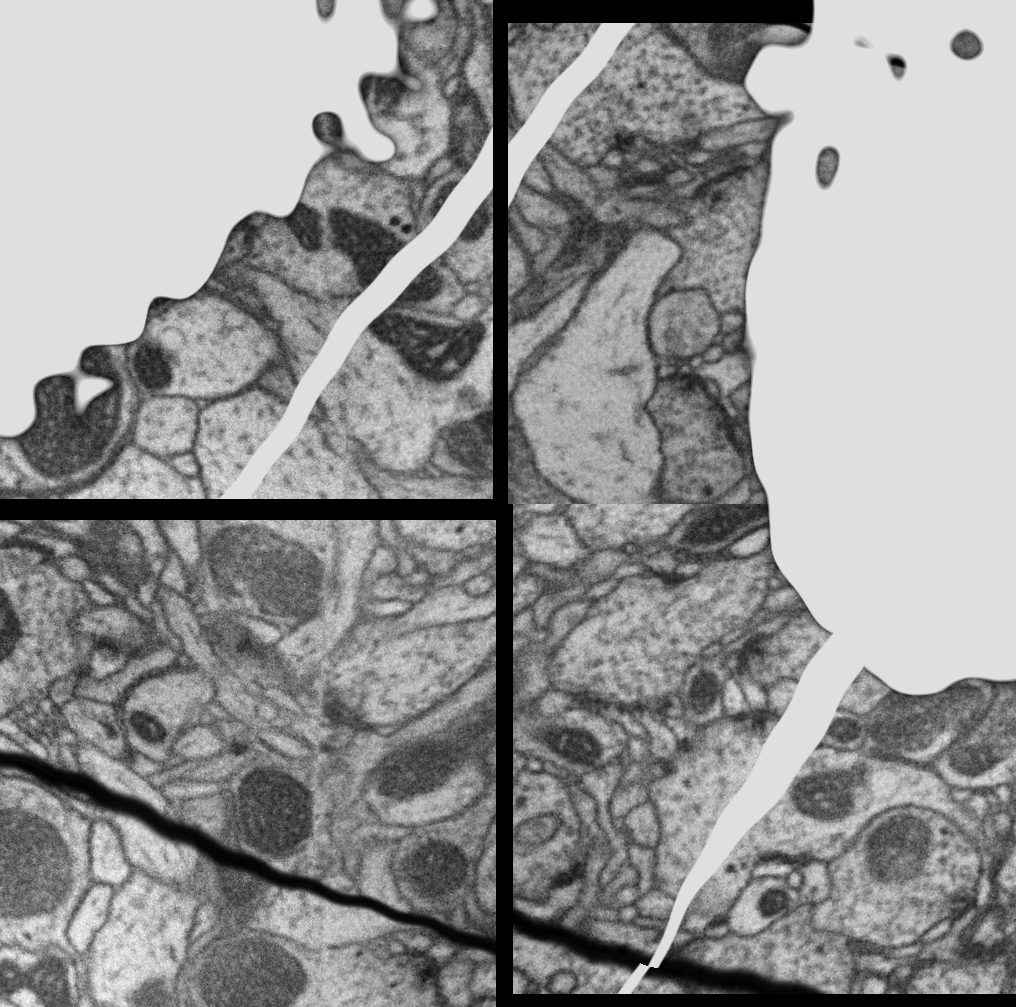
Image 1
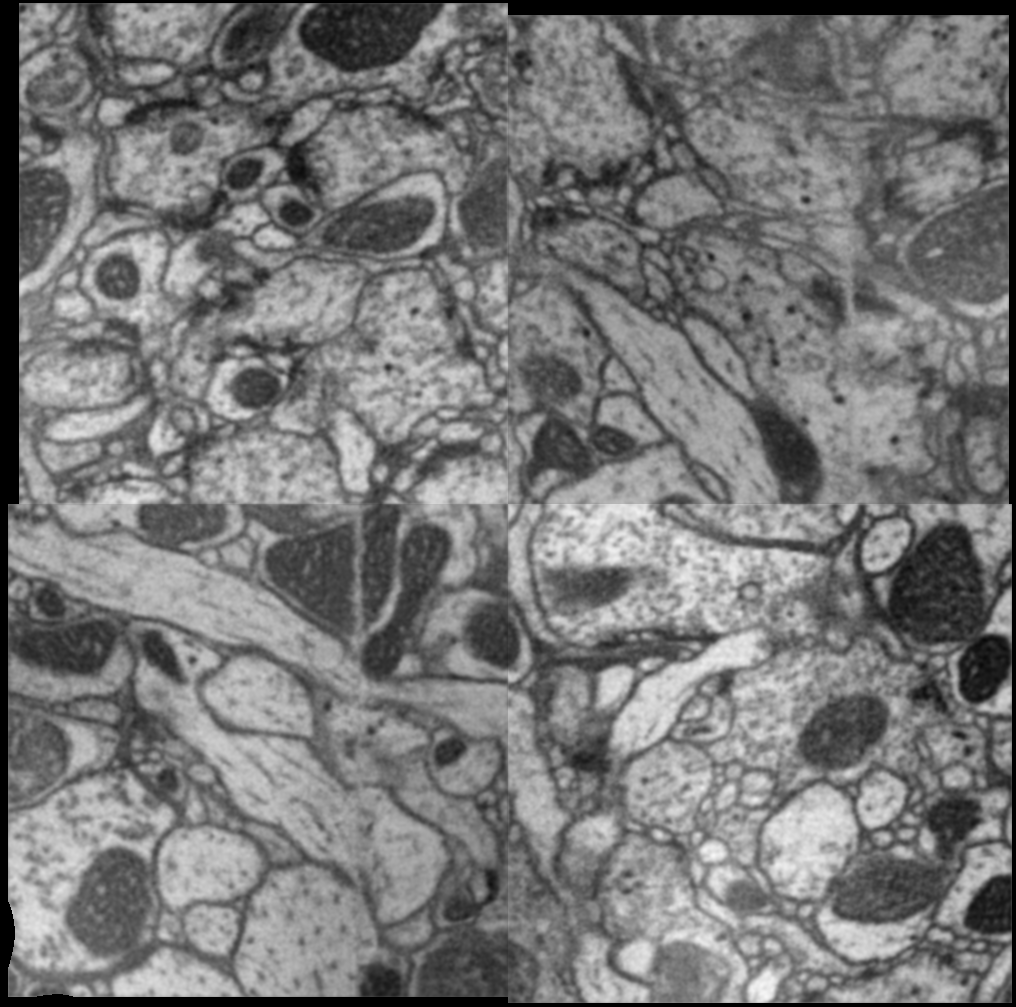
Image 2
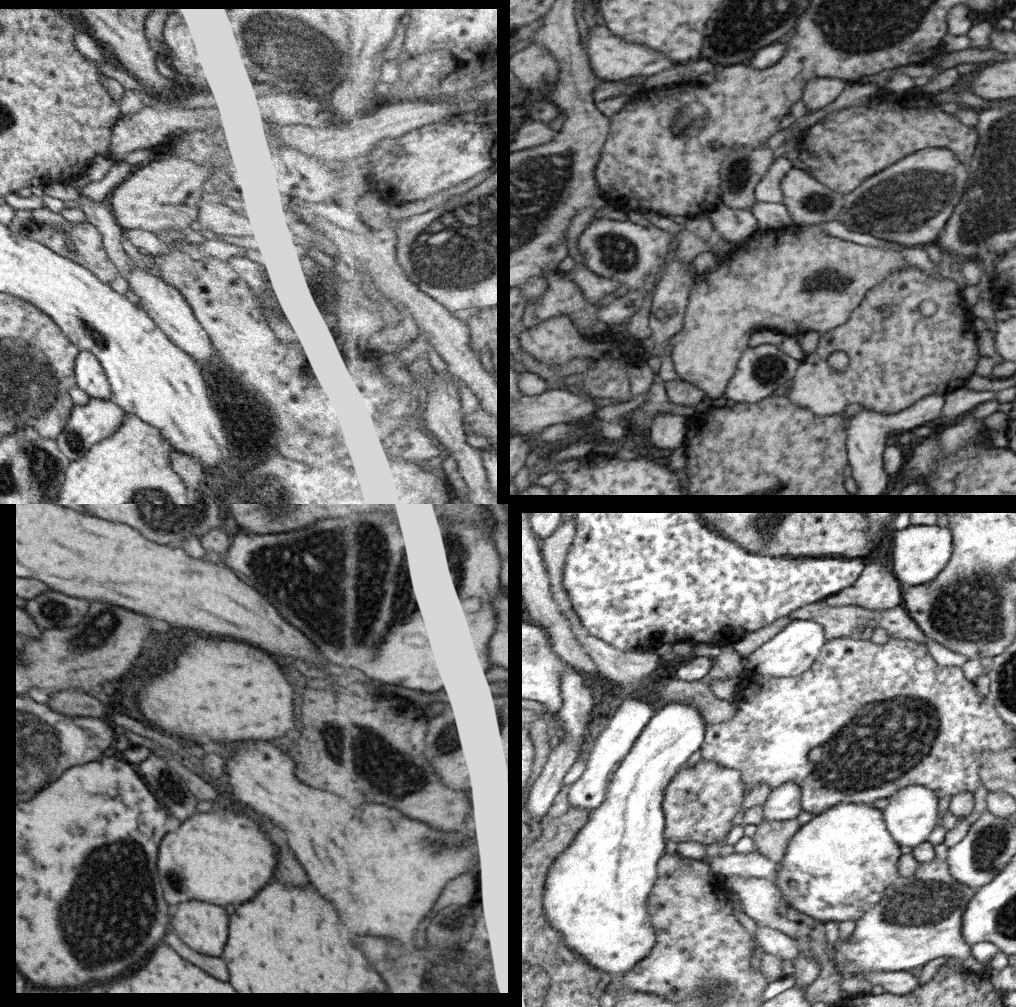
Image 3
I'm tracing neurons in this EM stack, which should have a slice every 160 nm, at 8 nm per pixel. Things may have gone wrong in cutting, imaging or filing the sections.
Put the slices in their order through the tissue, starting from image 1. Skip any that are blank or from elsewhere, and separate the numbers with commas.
1, 3, 2

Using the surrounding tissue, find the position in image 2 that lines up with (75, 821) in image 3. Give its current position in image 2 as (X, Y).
(72, 824)

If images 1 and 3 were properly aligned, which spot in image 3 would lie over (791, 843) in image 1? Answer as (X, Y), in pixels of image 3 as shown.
(793, 314)

